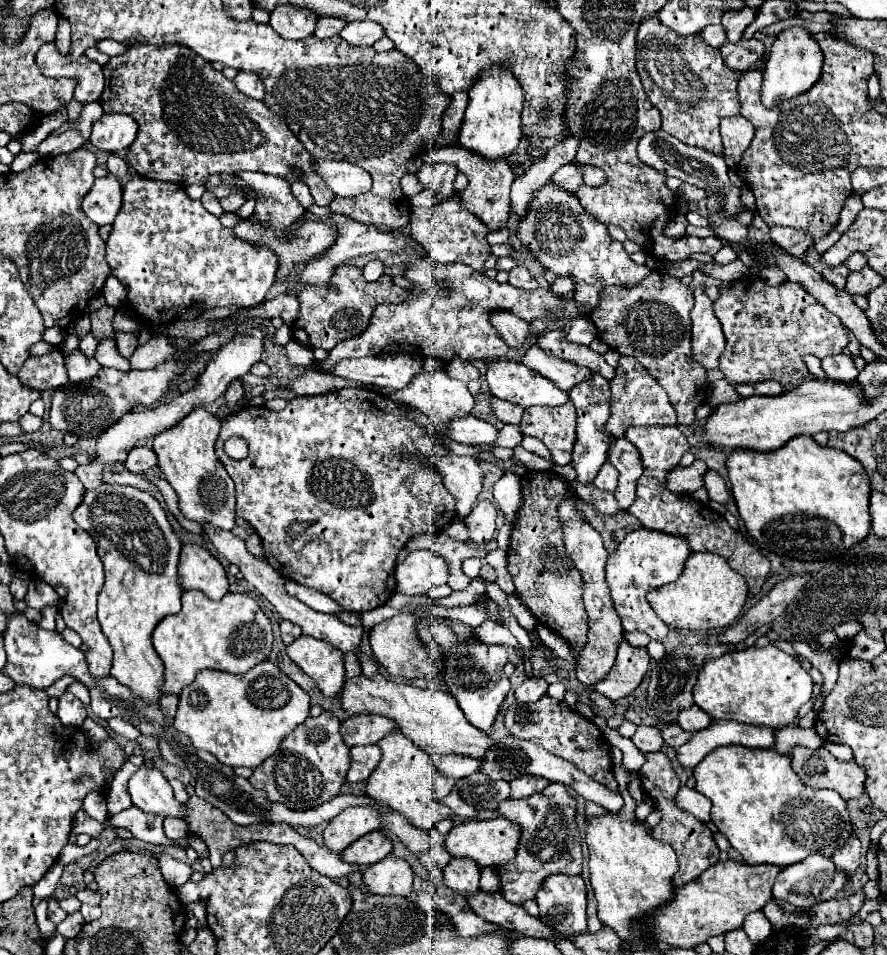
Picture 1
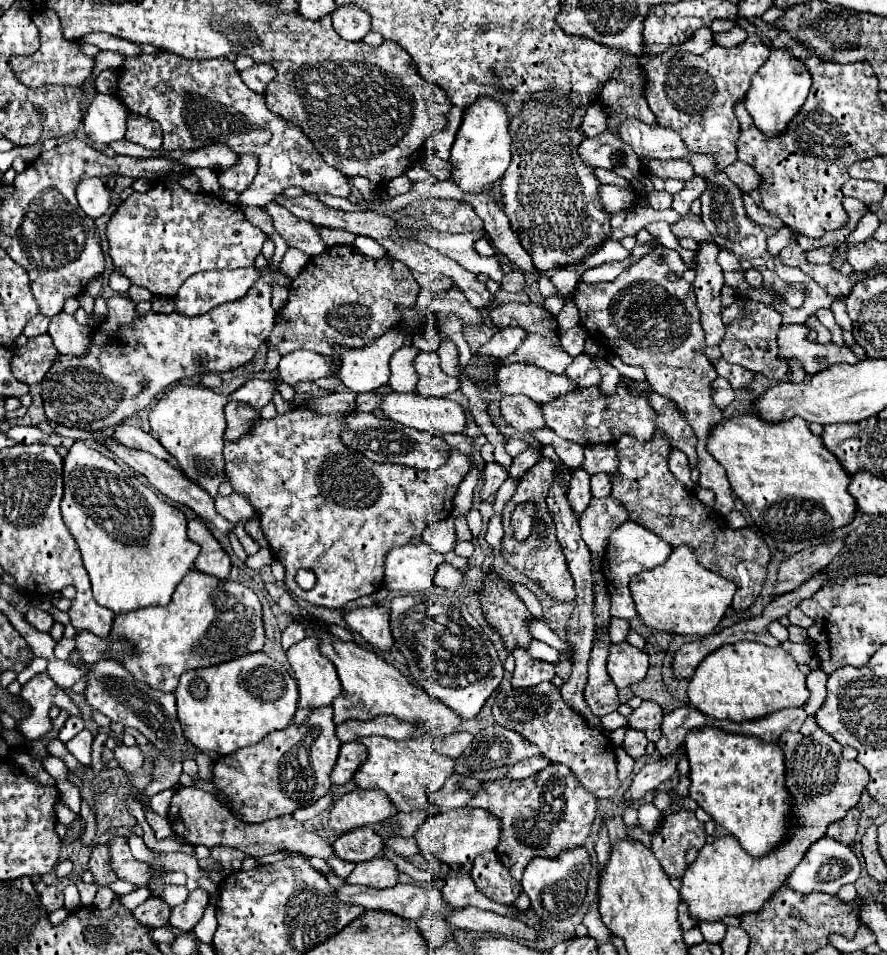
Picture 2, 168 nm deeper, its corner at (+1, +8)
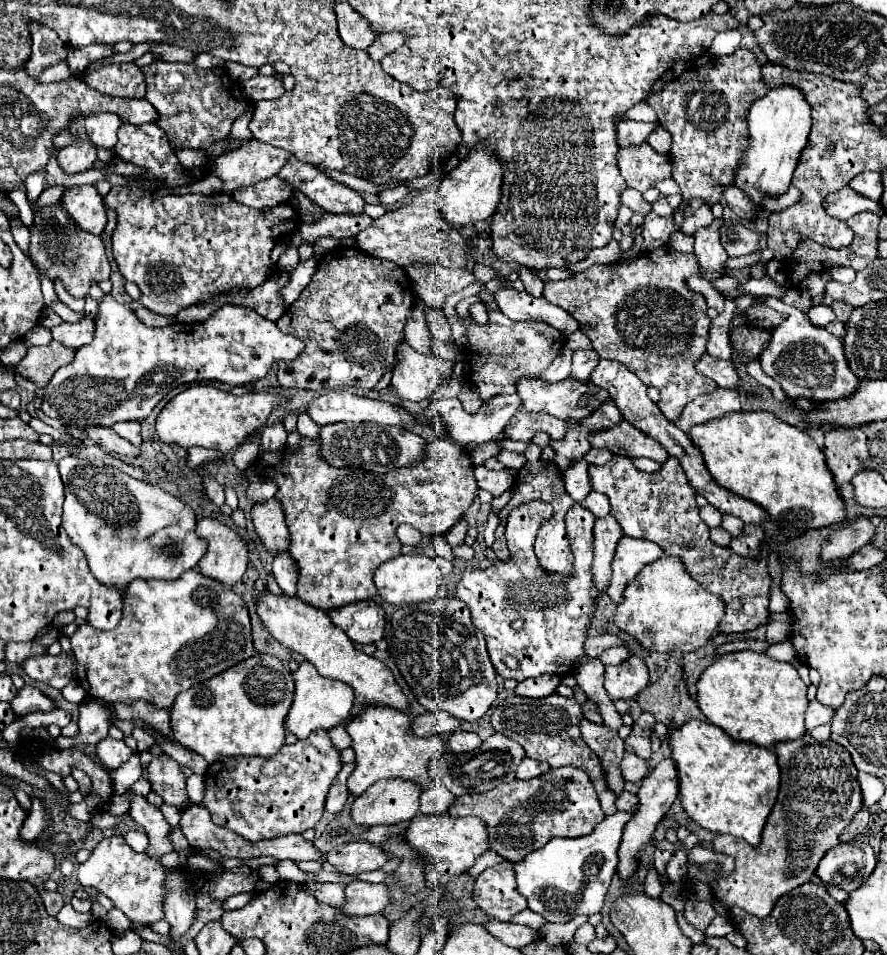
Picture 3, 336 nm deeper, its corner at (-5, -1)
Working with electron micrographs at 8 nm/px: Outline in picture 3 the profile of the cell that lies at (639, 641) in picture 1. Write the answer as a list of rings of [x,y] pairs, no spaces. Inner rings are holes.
[[[617,645],[617,647],[609,647],[605,649],[597,659],[603,663],[603,665],[619,665],[623,663],[625,659],[629,659],[629,649],[623,647],[623,645]]]

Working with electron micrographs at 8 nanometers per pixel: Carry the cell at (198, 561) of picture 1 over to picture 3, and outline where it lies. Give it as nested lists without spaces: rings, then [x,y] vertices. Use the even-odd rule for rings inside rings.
[[[209,517],[197,521],[197,535],[209,543],[207,553],[199,561],[199,571],[229,587],[241,581],[249,565],[249,551],[243,537],[233,527]]]

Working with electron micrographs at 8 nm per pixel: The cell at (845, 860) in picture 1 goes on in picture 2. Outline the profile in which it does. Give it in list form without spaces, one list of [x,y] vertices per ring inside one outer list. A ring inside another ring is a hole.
[[[851,808],[845,818],[829,824],[827,836],[841,840],[841,844],[853,846],[855,844],[855,834],[857,834],[857,822],[859,822],[859,812],[857,812],[857,808]]]

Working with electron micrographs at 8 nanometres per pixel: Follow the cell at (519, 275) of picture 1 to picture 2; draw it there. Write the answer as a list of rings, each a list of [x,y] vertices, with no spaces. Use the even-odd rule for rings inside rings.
[[[513,268],[511,272],[507,272],[501,280],[501,288],[505,292],[521,292],[525,288],[525,274],[519,268]]]

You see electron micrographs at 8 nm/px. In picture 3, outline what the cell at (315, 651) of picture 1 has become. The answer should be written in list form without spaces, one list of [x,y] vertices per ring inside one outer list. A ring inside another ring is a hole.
[[[309,661],[301,663],[301,667],[293,673],[293,679],[295,679],[295,699],[285,719],[285,729],[289,733],[293,733],[297,739],[305,739],[315,729],[329,731],[331,727],[337,727],[343,721],[347,721],[355,701],[351,687],[347,687],[343,681],[319,677],[315,665],[311,665]]]

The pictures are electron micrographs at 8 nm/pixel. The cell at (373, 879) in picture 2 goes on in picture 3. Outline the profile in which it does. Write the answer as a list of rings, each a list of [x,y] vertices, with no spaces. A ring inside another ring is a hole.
[[[353,881],[345,887],[345,905],[339,911],[347,917],[365,917],[383,913],[389,903],[389,889],[385,883],[373,885],[367,881]]]

